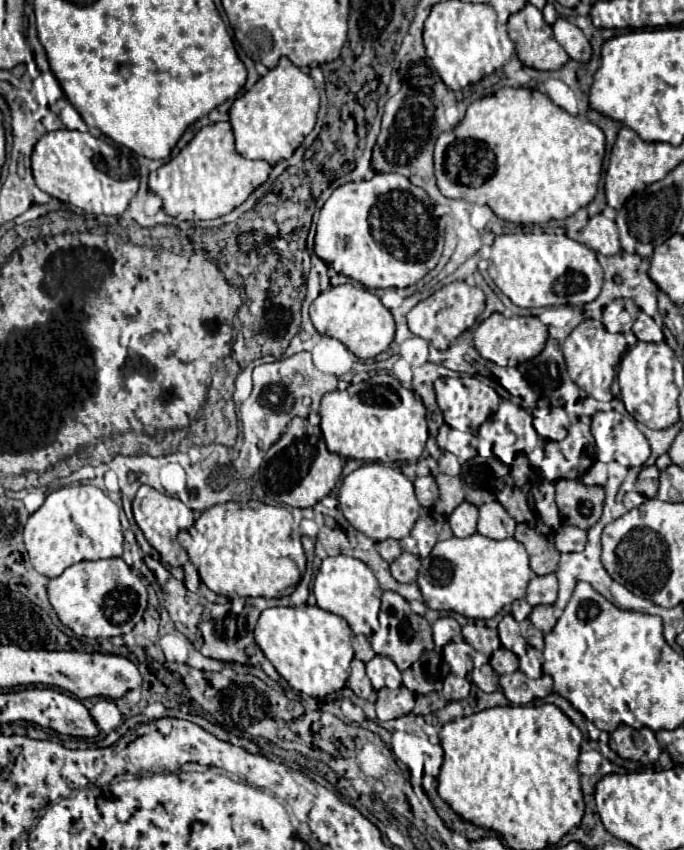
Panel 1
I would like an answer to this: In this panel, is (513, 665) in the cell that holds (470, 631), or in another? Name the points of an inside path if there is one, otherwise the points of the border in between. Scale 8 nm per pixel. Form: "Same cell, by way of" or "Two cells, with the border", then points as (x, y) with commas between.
Two cells, with the border (490, 658), (490, 656), (495, 651), (497, 651), (497, 649), (500, 649), (502, 647)

